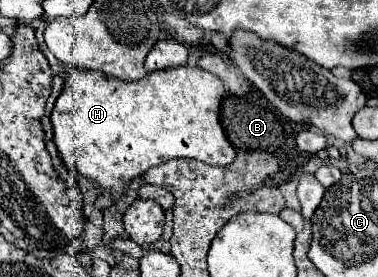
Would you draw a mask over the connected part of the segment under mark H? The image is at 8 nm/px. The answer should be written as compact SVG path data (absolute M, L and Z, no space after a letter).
M64 64L61 68L65 87L51 113L55 145L67 163L71 163L83 177L93 177L99 187L109 191L123 191L133 177L139 177L147 169L177 157L197 159L209 165L229 165L235 159L235 149L227 141L219 123L219 107L225 89L217 75L203 71L197 65L181 65L173 69L151 71L137 81L123 81L103 75L101 71L78 69Z

